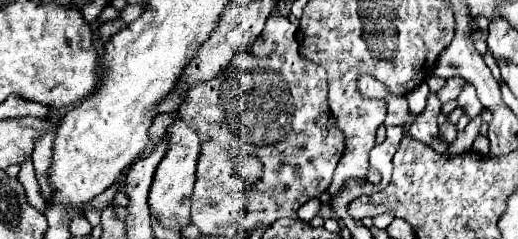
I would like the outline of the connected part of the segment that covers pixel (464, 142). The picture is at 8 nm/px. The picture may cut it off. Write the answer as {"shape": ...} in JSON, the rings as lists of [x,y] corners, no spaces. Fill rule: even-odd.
{"shape":[[[477,116],[475,120],[471,120],[471,122],[467,124],[467,128],[465,128],[463,132],[457,134],[457,140],[449,146],[449,150],[447,150],[445,154],[455,156],[455,154],[463,154],[463,152],[467,152],[467,150],[471,148],[473,140],[479,136],[479,128],[481,128],[481,124],[483,124],[481,116]]]}

